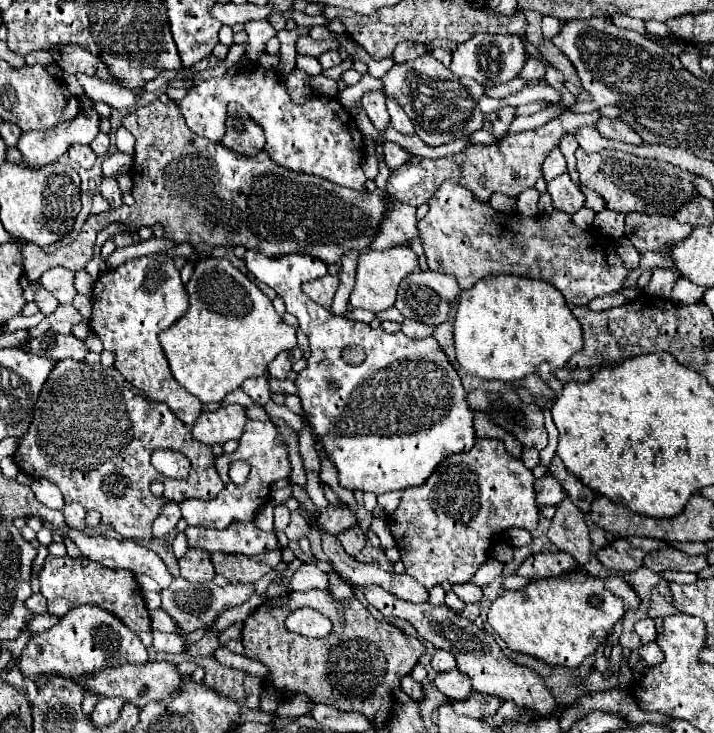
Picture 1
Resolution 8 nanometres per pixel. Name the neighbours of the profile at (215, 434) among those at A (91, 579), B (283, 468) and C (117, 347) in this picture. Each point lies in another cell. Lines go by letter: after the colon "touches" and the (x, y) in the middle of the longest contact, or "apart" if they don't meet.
A: apart
B: touches (243, 429)
C: touches (196, 419)

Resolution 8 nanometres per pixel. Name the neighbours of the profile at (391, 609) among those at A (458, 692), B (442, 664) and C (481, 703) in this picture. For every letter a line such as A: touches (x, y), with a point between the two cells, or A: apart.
A: touches (466, 676)
B: touches (452, 654)
C: touches (488, 694)

